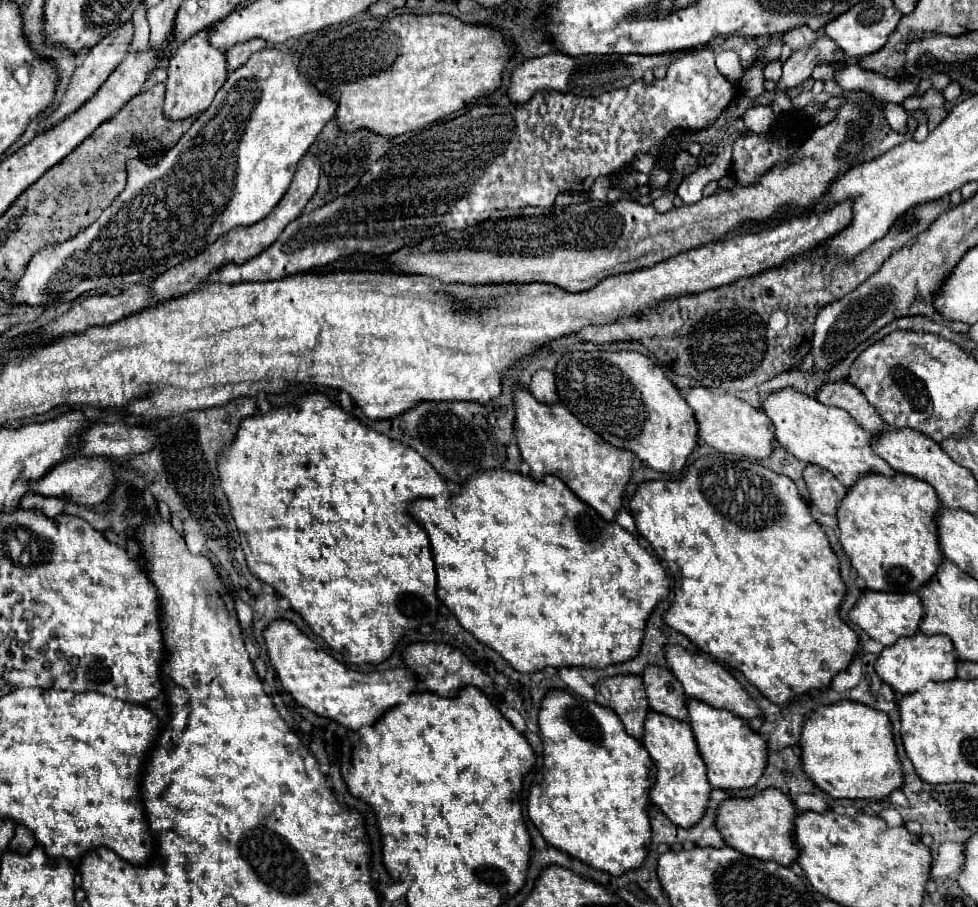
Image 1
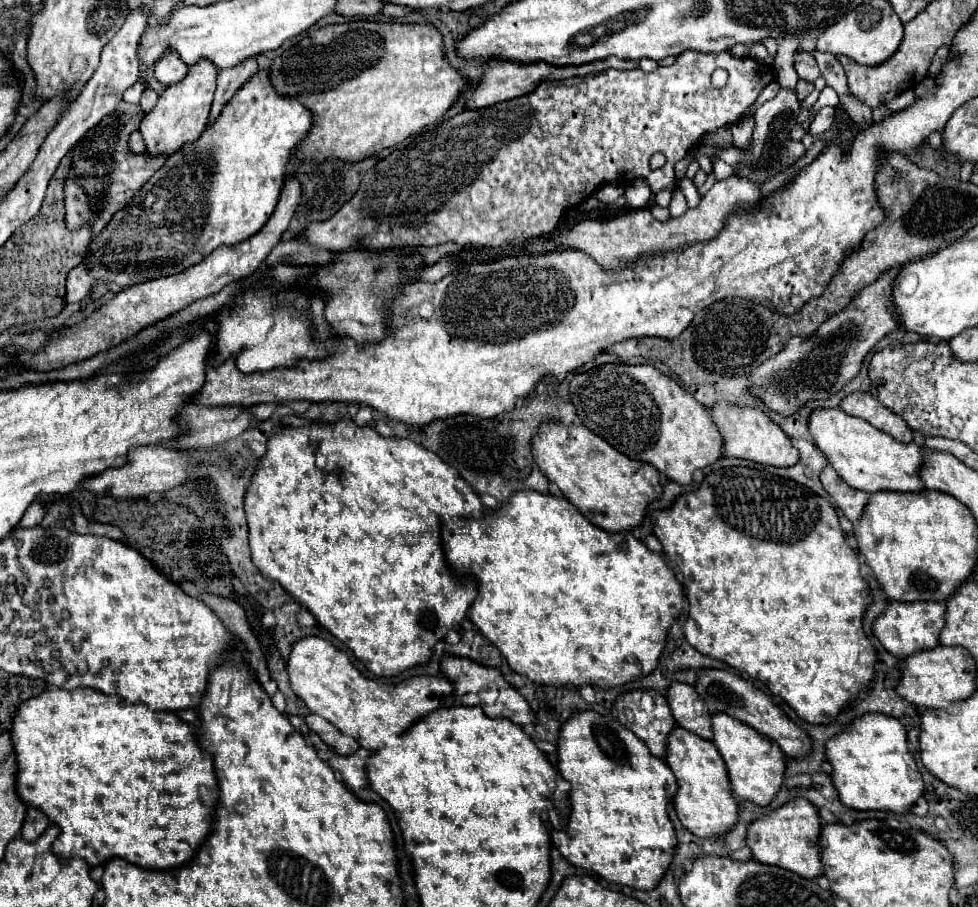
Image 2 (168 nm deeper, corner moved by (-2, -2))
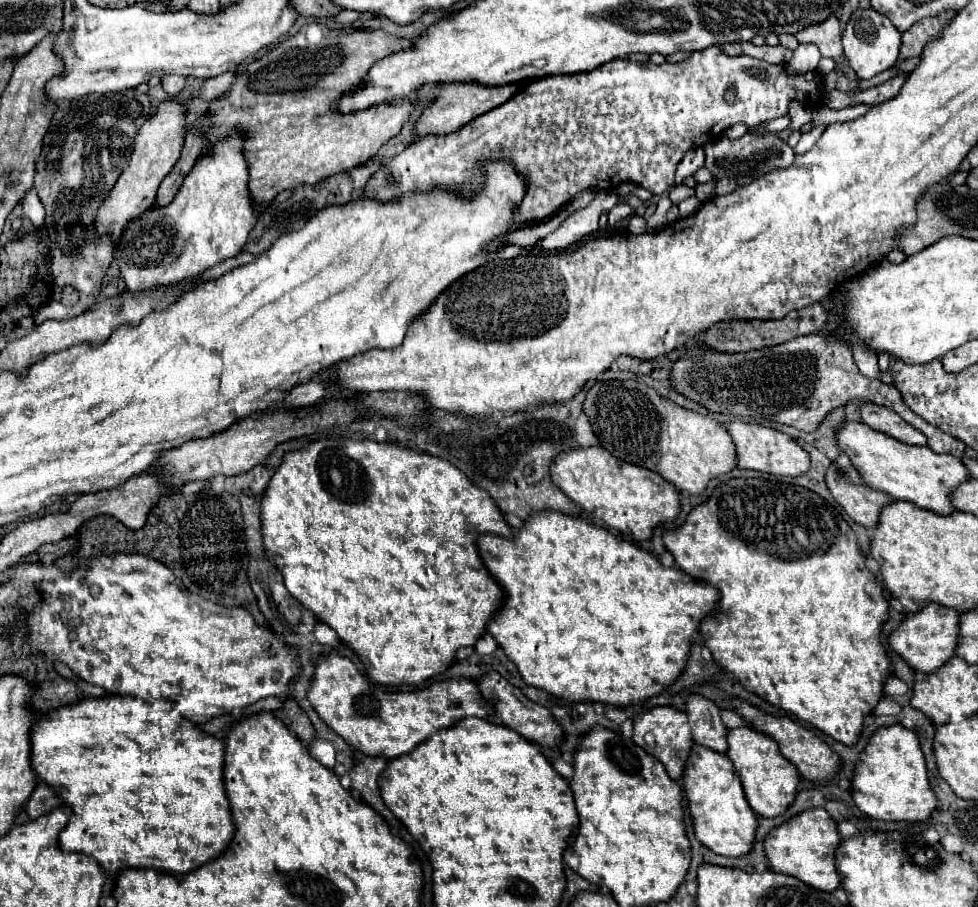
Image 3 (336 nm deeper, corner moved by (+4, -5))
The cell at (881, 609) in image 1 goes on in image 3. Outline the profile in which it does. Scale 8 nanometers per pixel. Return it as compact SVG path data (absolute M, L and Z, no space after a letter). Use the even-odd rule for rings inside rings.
M930 602L928 606L924 606L922 612L914 612L900 622L900 626L888 636L888 646L898 656L902 656L910 664L910 668L928 674L940 668L950 656L954 656L956 636L958 636L958 610Z

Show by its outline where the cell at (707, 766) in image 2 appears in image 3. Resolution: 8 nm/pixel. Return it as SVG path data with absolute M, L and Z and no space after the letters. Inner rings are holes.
M694 744L684 766L682 782L686 788L694 836L712 852L722 856L744 856L750 852L756 832L756 814L746 802L740 778L726 754Z

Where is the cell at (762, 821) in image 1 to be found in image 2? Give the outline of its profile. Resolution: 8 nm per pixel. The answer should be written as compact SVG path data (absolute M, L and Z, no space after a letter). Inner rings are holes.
M794 799L780 809L772 811L764 819L756 819L748 829L748 847L754 853L754 859L766 865L776 865L788 869L796 875L816 879L824 875L824 865L820 861L820 829L822 821L818 815L818 807L806 799Z

